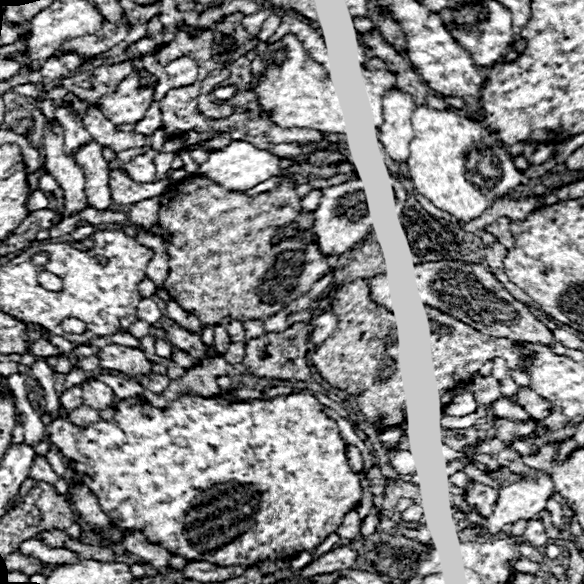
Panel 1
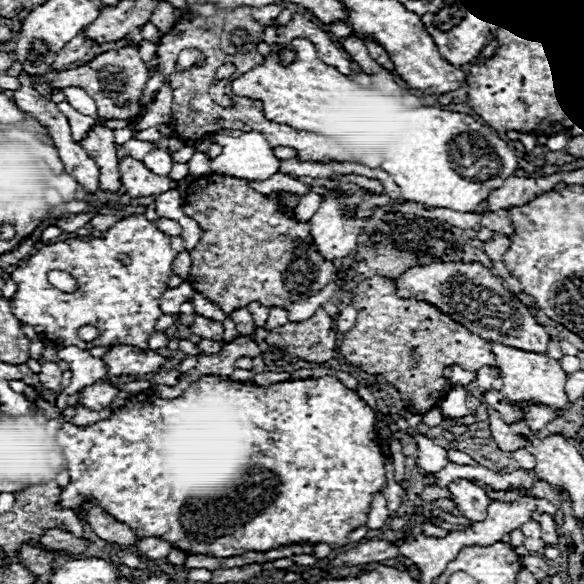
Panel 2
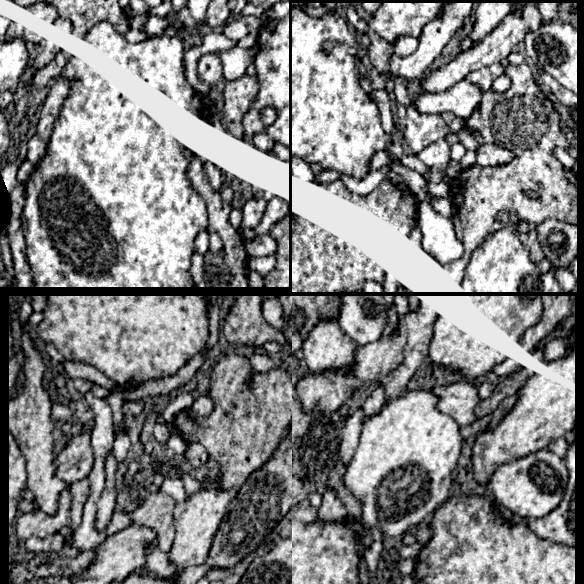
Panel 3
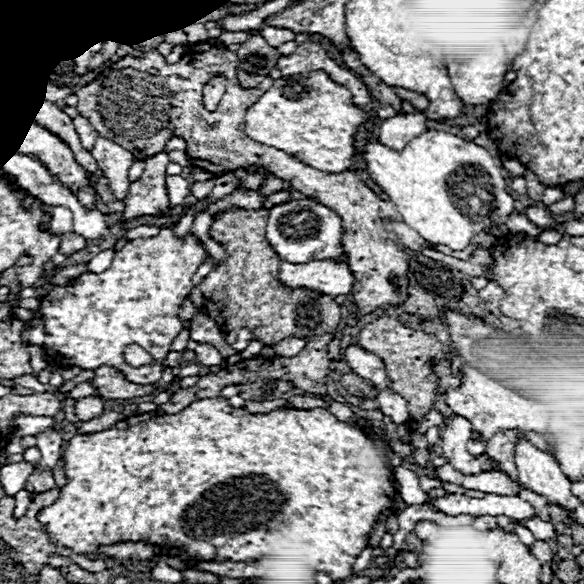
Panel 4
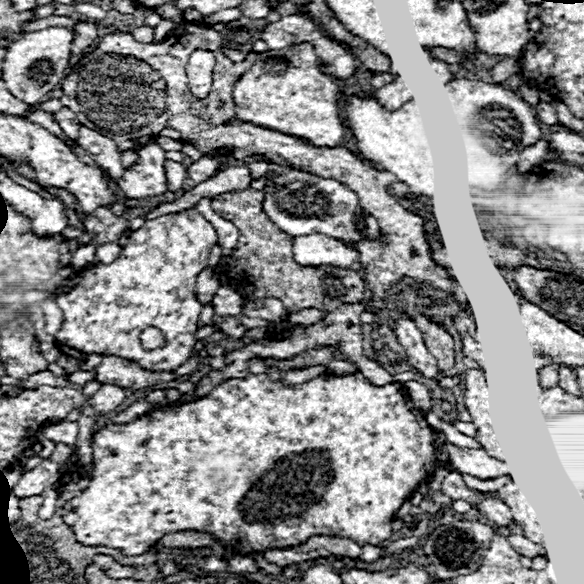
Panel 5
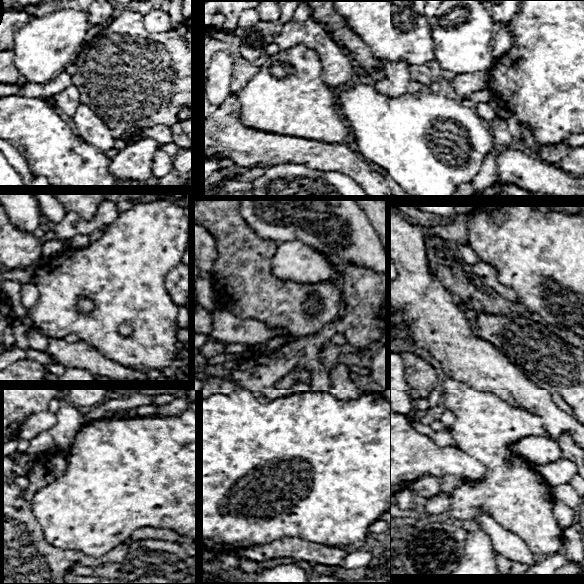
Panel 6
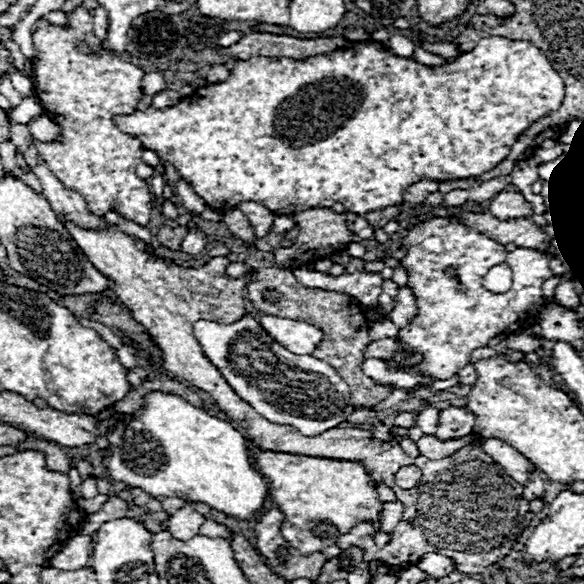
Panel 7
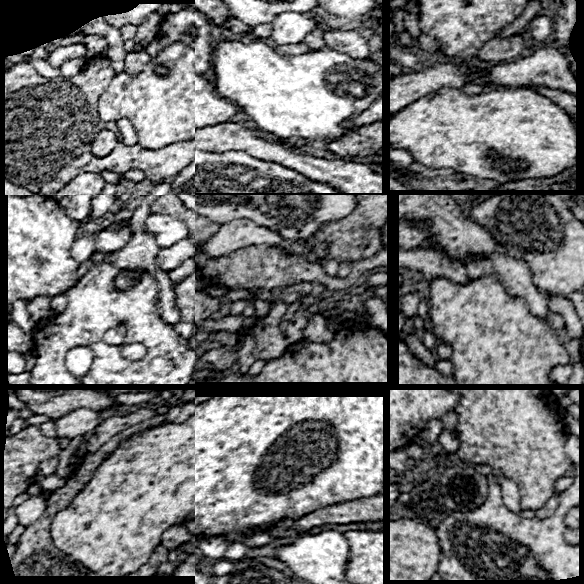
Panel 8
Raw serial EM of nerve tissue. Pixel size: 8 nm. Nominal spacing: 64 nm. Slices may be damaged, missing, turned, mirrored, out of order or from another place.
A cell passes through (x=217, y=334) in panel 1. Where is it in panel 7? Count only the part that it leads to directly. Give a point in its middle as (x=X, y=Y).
(x=364, y=286)

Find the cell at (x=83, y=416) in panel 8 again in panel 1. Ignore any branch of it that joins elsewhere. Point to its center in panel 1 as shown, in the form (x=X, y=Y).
(x=96, y=395)

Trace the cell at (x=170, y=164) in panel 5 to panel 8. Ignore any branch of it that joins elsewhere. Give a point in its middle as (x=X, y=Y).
(x=103, y=197)

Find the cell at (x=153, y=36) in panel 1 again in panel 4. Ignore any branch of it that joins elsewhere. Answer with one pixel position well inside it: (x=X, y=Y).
(x=177, y=39)

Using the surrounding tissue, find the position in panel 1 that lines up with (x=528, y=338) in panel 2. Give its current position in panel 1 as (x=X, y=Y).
(x=537, y=333)

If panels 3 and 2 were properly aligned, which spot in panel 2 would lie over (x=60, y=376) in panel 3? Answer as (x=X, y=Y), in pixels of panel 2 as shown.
(x=386, y=523)

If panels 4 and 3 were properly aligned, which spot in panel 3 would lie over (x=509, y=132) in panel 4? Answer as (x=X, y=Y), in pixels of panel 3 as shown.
(x=463, y=523)

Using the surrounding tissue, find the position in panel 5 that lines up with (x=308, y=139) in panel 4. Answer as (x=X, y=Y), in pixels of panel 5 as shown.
(x=299, y=115)

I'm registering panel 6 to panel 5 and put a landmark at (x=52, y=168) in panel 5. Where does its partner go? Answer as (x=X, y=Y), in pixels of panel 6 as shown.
(x=47, y=149)

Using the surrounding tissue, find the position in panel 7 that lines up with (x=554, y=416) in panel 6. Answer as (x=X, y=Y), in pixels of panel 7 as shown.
(x=41, y=170)

